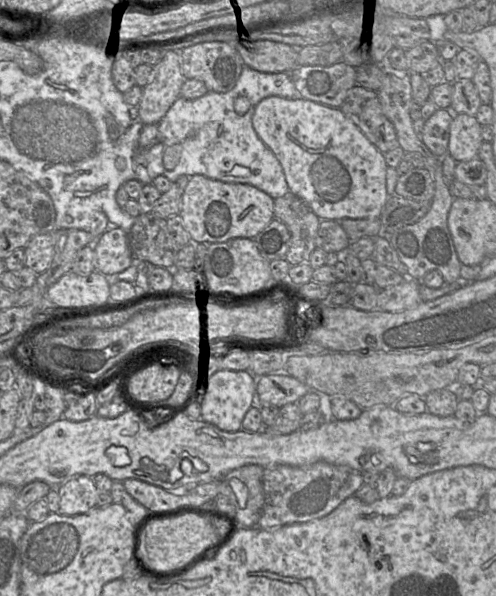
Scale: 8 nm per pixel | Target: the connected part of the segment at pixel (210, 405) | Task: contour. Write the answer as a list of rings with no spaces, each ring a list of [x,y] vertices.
[[[222,370],[204,394],[201,419],[227,432],[242,429],[246,412],[257,405],[258,377],[248,370]]]

